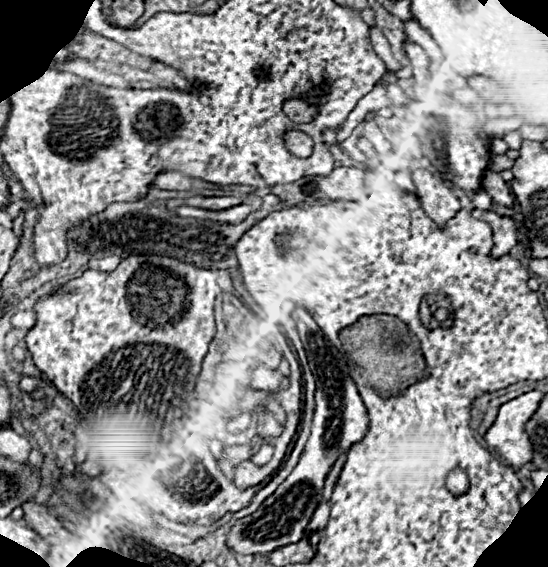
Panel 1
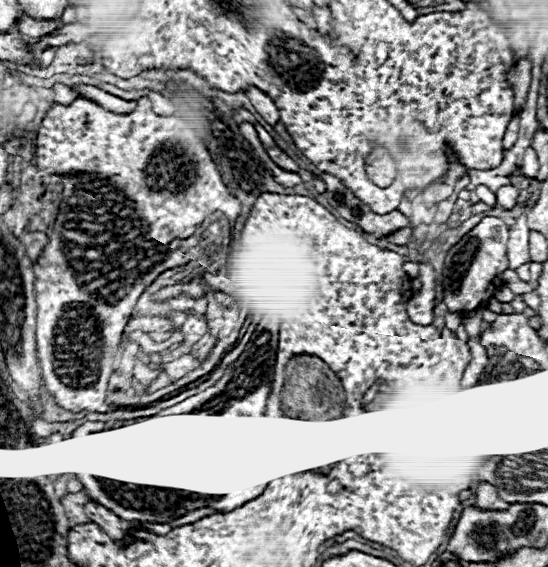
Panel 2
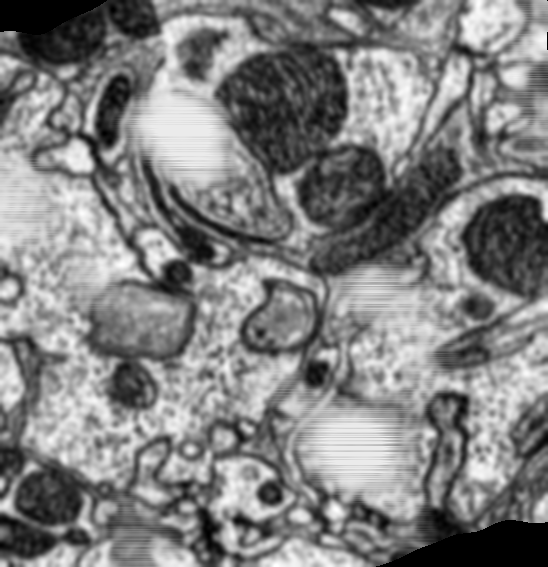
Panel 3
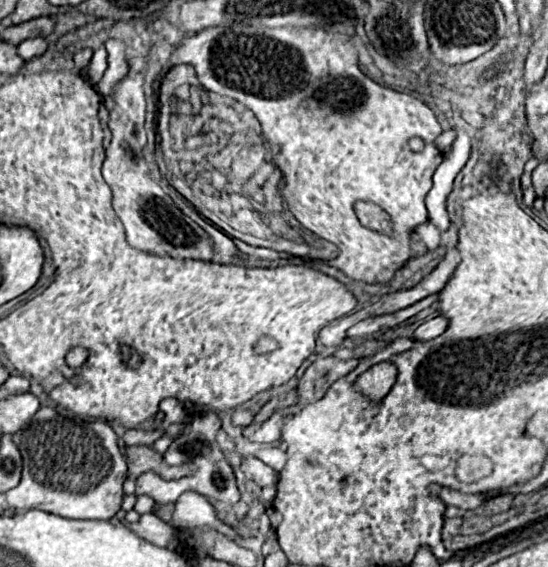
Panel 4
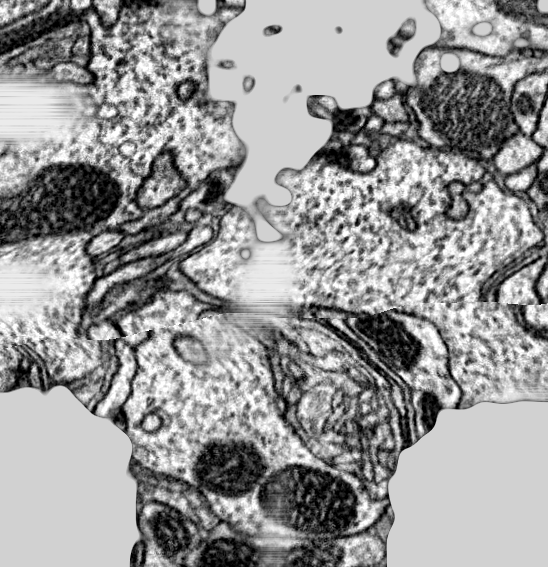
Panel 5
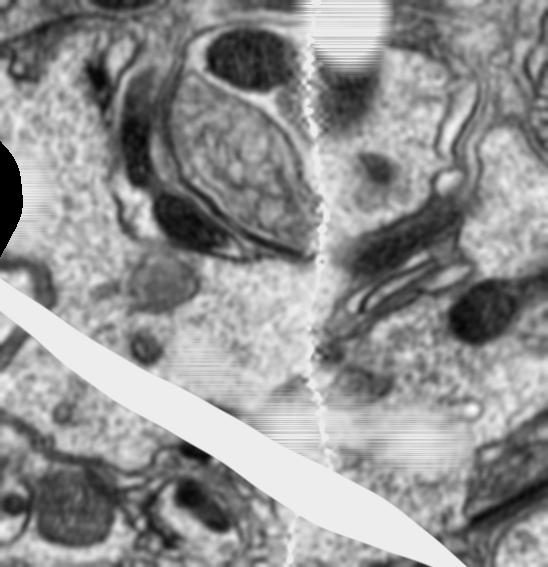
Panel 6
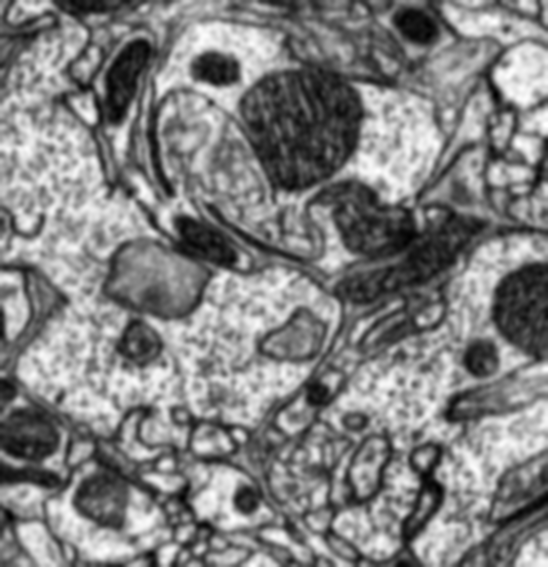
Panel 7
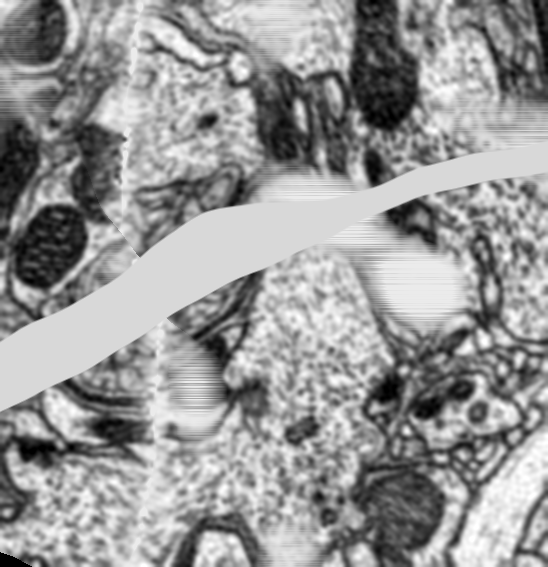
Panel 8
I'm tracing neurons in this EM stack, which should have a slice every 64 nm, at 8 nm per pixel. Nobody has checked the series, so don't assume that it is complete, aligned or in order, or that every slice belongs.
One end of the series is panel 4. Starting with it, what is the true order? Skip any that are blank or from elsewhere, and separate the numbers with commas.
4, 5, 8, 6, 2, 1, 7, 3

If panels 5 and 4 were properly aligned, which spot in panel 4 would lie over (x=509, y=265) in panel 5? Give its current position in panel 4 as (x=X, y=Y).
(x=26, y=302)

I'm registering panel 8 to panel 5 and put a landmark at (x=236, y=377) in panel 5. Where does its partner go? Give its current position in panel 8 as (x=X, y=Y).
(x=169, y=157)

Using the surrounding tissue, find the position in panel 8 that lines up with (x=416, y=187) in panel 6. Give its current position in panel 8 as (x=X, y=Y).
(x=230, y=94)

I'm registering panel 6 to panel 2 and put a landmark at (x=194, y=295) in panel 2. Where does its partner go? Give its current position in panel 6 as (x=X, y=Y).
(x=269, y=180)

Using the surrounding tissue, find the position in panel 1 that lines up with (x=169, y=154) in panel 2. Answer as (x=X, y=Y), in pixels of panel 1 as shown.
(x=143, y=287)

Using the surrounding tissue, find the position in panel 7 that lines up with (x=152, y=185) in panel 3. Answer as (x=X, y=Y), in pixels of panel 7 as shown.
(x=158, y=146)

